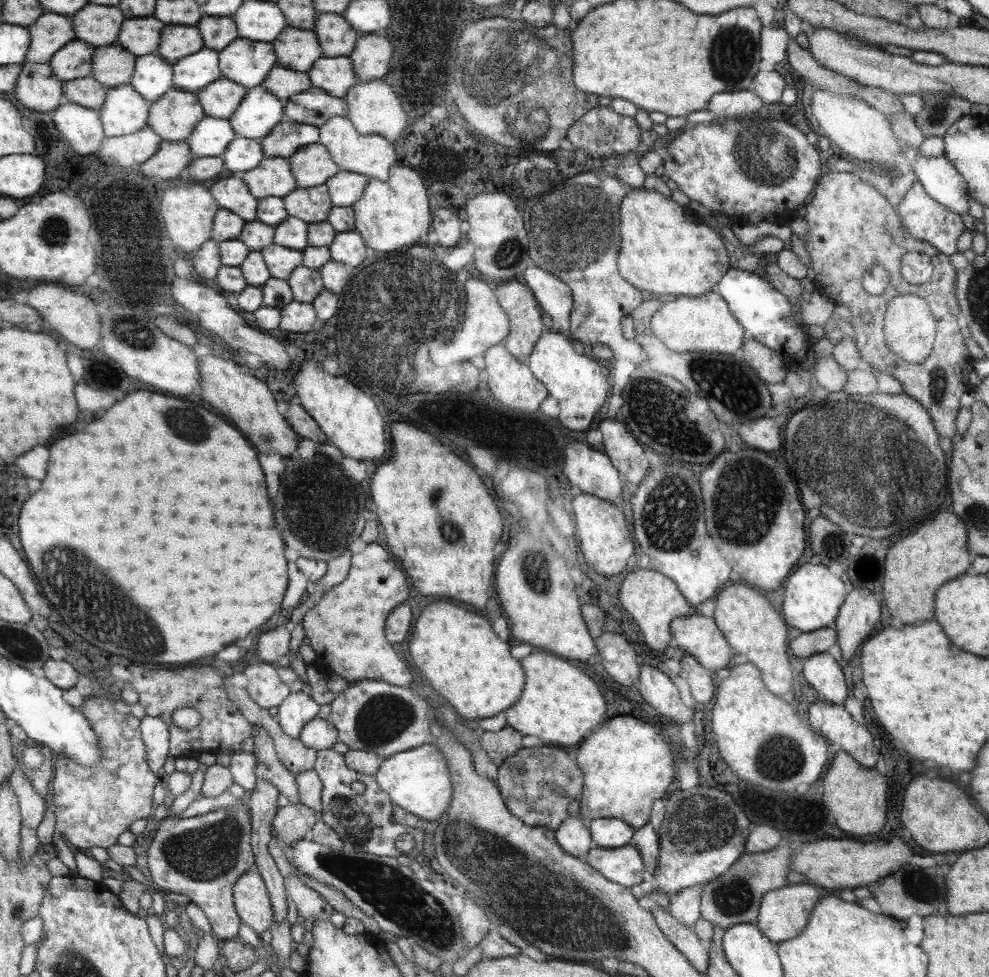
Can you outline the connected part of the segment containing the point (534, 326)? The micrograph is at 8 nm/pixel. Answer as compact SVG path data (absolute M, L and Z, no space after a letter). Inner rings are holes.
M516 279L500 284L502 286L498 286L497 299L510 320L510 332L505 338L505 346L510 354L525 362L544 332L537 297L530 287L520 284Z

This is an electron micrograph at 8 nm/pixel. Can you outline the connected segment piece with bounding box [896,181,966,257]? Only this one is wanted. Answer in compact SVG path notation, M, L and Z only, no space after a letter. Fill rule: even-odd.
M914 181L912 188L902 197L898 204L897 212L901 216L902 223L905 224L909 236L930 244L941 254L952 257L958 253L957 241L966 227L962 222L961 215L956 211L950 211L942 206L936 199L930 198L929 193L921 186L919 181Z

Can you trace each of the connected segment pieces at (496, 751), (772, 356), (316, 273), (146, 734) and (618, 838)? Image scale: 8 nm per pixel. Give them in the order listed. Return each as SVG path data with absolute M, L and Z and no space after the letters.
M504 728L498 732L483 731L480 744L488 753L490 760L499 767L506 758L523 748L522 738L524 736L514 728Z
M747 338L742 347L742 358L753 367L762 381L769 384L778 384L783 382L788 374L787 360L782 358L778 351L752 339Z
M298 266L287 280L293 292L293 300L310 304L324 288L320 269Z
M145 716L141 734L146 745L150 769L162 774L164 762L169 755L168 726L160 718Z
M596 818L589 829L595 845L607 849L626 846L634 836L629 823L617 818Z

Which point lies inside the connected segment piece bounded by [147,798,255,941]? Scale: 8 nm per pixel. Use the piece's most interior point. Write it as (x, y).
(203, 857)

